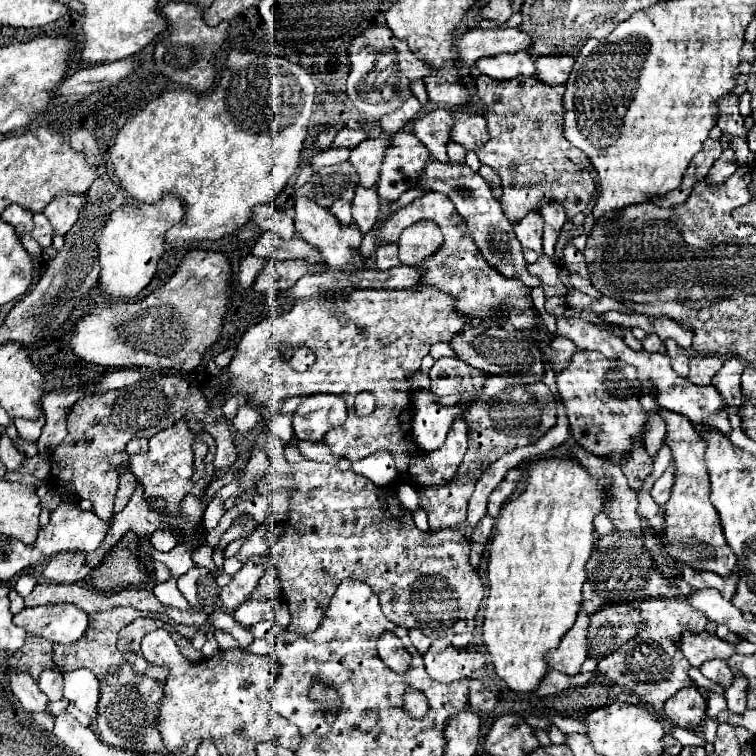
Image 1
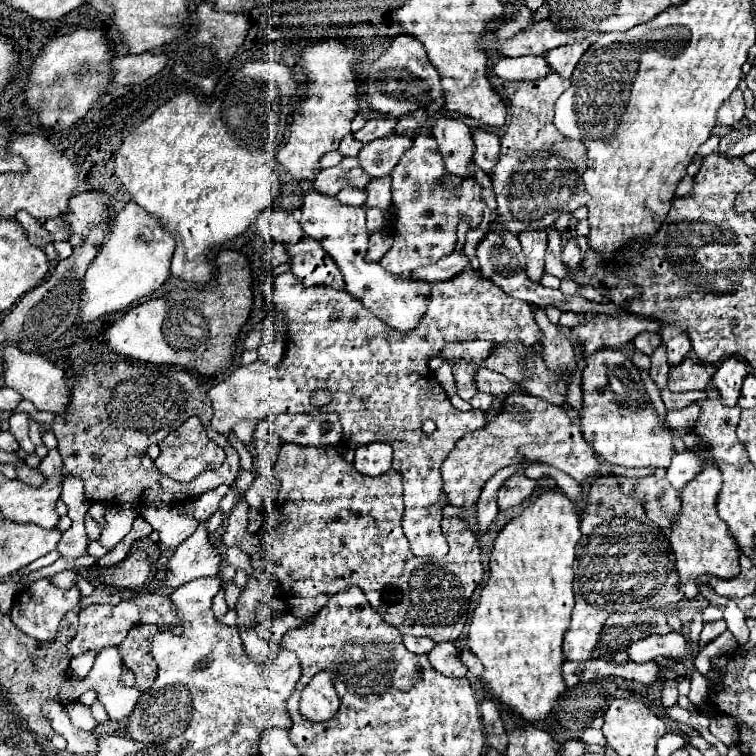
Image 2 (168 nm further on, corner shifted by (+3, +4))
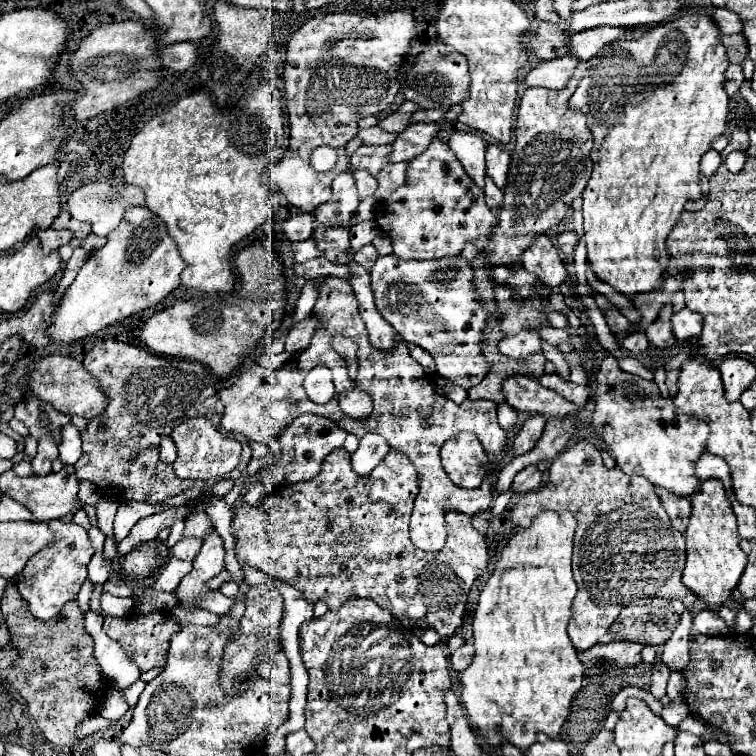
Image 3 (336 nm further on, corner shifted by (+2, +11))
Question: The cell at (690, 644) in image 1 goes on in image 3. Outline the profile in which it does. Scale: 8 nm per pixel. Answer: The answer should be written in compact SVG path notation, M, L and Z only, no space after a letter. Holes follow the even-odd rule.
M610 641L610 643L596 643L592 649L582 653L582 663L594 665L600 659L614 661L616 667L630 667L640 663L640 651L646 647L646 643L638 641Z

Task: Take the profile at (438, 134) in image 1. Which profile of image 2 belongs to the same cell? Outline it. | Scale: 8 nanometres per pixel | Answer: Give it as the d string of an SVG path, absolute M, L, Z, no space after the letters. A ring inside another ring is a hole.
M439 118L433 128L433 138L439 144L447 172L459 178L467 178L467 166L473 162L475 154L469 126L457 118Z

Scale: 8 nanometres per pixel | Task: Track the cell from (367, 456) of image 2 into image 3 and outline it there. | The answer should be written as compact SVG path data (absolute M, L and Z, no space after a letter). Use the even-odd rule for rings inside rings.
M366 433L360 439L360 447L356 449L356 453L352 453L352 469L358 475L368 475L388 455L388 451L390 445L384 437L376 433Z

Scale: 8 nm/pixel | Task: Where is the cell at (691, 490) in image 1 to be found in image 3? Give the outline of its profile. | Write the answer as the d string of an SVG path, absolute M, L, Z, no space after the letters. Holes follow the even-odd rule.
M704 479L700 481L700 489L688 499L692 501L692 515L688 529L684 531L686 567L682 583L688 589L692 589L698 597L702 597L708 609L716 611L730 599L730 593L746 567L746 557L738 545L738 525L724 483L720 479Z

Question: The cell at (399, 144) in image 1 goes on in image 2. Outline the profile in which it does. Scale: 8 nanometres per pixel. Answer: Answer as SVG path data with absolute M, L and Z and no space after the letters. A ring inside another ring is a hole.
M417 134L413 146L403 154L401 162L391 172L393 178L393 246L381 258L381 266L391 274L411 274L419 266L437 262L451 254L457 246L457 226L461 220L469 222L475 230L483 220L481 184L473 178L465 178L455 188L445 188L443 178L447 170L439 154L439 146L433 136Z

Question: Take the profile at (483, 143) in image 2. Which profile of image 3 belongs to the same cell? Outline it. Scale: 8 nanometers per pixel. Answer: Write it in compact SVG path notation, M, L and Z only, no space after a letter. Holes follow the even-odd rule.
M488 145L486 147L486 175L492 177L492 181L504 189L506 183L506 173L510 165L510 155L502 145Z

